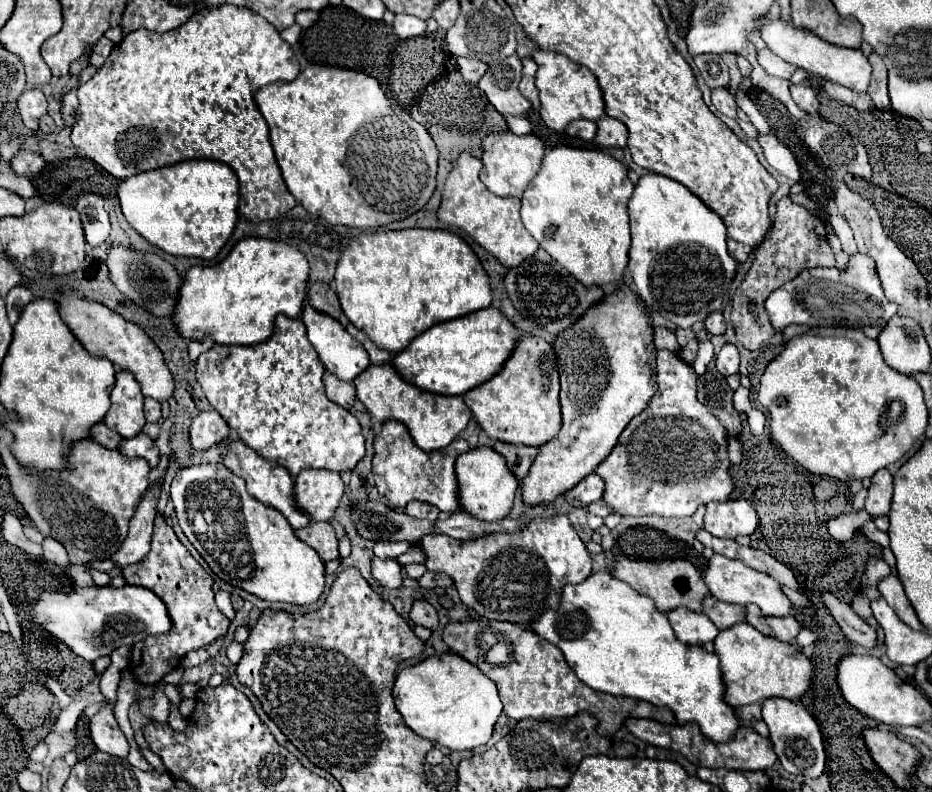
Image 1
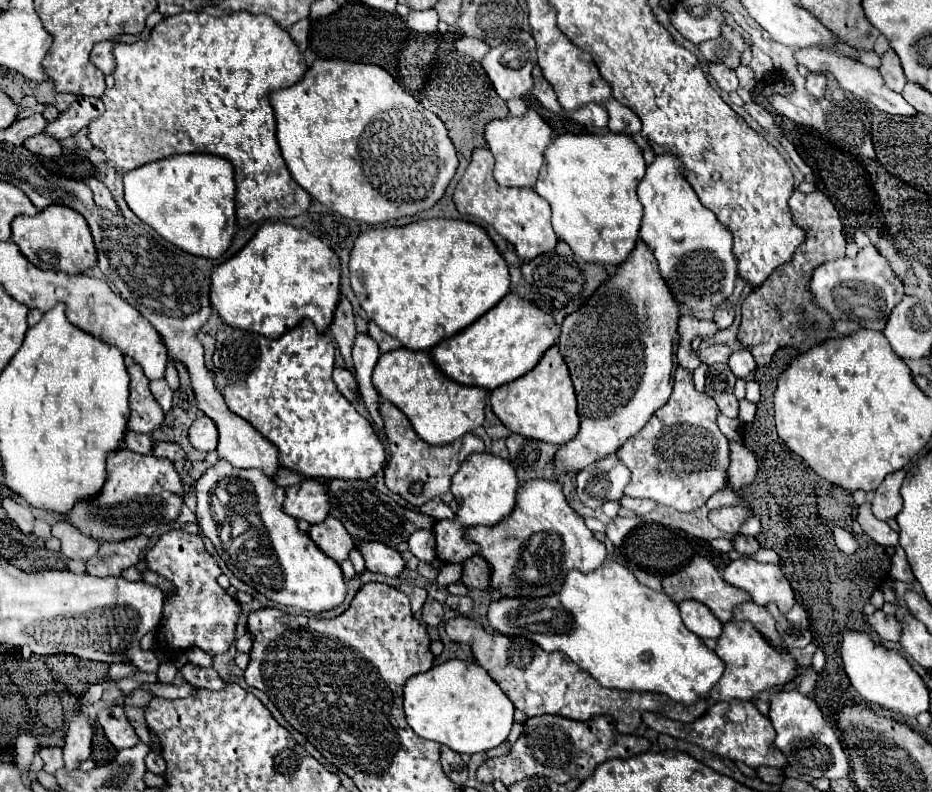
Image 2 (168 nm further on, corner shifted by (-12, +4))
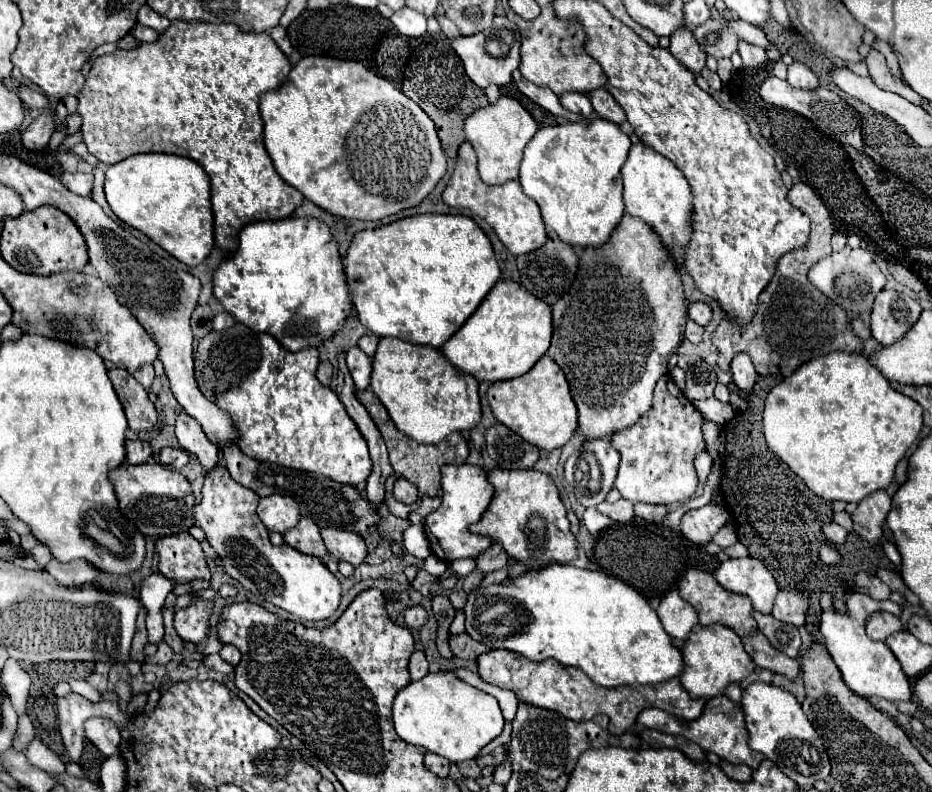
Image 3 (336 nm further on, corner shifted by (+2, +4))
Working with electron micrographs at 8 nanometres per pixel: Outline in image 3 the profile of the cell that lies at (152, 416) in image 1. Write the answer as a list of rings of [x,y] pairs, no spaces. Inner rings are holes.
[[[143,364],[141,368],[135,370],[133,376],[135,376],[135,380],[137,380],[139,384],[143,384],[143,386],[147,388],[149,400],[155,402],[155,394],[151,394],[151,382],[153,382],[153,378],[155,378],[155,374],[153,374],[153,366],[151,366],[151,364]]]

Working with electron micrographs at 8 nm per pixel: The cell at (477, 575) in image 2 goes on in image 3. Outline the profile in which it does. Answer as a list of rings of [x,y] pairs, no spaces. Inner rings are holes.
[[[493,544],[489,550],[483,552],[481,558],[477,558],[477,566],[479,570],[483,570],[485,574],[493,572],[493,570],[499,570],[507,564],[507,552],[503,550],[501,544]]]

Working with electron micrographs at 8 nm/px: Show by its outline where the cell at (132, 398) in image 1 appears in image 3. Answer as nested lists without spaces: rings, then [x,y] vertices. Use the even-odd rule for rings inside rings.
[[[111,368],[109,378],[125,408],[129,428],[135,432],[151,430],[157,424],[157,412],[153,402],[147,398],[145,388],[123,368]]]

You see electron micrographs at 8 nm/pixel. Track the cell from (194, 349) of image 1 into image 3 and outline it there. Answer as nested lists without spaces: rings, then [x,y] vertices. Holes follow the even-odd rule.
[[[221,312],[213,320],[213,330],[225,330],[225,328],[231,328],[233,324],[235,324],[235,318],[229,312]]]

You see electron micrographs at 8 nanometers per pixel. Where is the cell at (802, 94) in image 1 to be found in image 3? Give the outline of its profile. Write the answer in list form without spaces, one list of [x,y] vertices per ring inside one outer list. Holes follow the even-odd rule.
[[[793,62],[789,66],[789,74],[787,74],[787,82],[793,88],[803,88],[803,90],[815,90],[819,86],[817,76],[811,72],[809,66],[801,64],[801,62]]]

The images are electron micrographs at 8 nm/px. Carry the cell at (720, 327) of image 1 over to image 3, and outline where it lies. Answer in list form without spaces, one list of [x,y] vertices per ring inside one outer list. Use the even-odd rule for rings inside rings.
[[[691,302],[689,304],[689,318],[699,326],[707,326],[711,320],[711,306],[705,302]]]

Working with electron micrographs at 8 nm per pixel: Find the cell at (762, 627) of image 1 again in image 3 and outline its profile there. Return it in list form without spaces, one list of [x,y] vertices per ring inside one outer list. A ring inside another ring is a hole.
[[[753,612],[755,620],[757,620],[757,626],[759,630],[767,636],[767,640],[783,650],[789,658],[797,658],[799,654],[799,648],[801,648],[801,636],[799,636],[799,630],[795,626],[787,626],[787,624],[781,624],[779,620],[775,620],[771,614],[761,614],[761,612]]]

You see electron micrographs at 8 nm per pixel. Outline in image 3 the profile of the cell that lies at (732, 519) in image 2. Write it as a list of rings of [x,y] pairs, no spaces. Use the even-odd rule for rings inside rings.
[[[707,504],[683,514],[679,532],[693,544],[709,544],[719,528],[729,522],[729,512],[723,506]]]

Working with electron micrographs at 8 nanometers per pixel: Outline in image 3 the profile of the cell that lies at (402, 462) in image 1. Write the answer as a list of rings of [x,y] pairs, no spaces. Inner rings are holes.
[[[357,390],[355,394],[357,394],[357,400],[359,400],[359,402],[367,408],[367,412],[371,414],[371,418],[373,418],[373,422],[377,424],[377,428],[379,428],[379,432],[381,432],[385,444],[387,444],[387,450],[389,450],[389,460],[391,460],[391,466],[393,466],[393,474],[391,474],[391,478],[387,478],[387,484],[385,484],[385,488],[387,488],[385,504],[387,504],[387,508],[389,508],[389,512],[391,512],[393,516],[397,516],[397,518],[407,518],[409,512],[419,506],[419,500],[417,500],[413,506],[395,500],[395,496],[393,496],[393,484],[395,484],[395,480],[397,480],[397,478],[409,480],[409,482],[417,488],[419,498],[423,498],[423,496],[437,496],[437,494],[439,494],[439,488],[441,488],[441,466],[443,466],[443,464],[465,464],[465,460],[467,460],[467,456],[469,456],[469,446],[467,446],[465,438],[463,438],[459,432],[449,434],[441,444],[435,444],[435,446],[419,444],[419,442],[407,438],[403,432],[397,430],[397,426],[393,424],[393,420],[391,420],[389,414],[387,414],[387,408],[379,402],[379,398],[377,398],[371,390]]]

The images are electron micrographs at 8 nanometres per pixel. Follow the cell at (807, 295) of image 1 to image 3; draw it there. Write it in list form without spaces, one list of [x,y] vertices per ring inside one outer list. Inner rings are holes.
[[[845,246],[845,248],[837,250],[837,252],[825,256],[823,260],[819,260],[809,270],[809,280],[827,298],[831,298],[839,306],[843,306],[847,312],[859,314],[859,316],[863,316],[865,312],[871,312],[875,296],[885,286],[885,276],[881,274],[881,270],[877,268],[877,264],[873,262],[869,250],[865,250],[865,248],[851,248],[851,246]]]

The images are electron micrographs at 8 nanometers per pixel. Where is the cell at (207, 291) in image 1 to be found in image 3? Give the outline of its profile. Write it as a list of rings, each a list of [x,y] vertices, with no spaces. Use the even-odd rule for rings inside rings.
[[[283,218],[279,220],[263,220],[253,222],[253,224],[247,224],[241,234],[238,235],[239,246],[237,252],[231,256],[231,258],[225,258],[221,262],[221,266],[215,270],[215,276],[213,276],[213,294],[215,298],[223,304],[223,308],[235,316],[237,322],[253,328],[255,332],[267,332],[271,336],[275,336],[289,352],[297,352],[297,350],[303,350],[303,348],[309,348],[309,346],[319,346],[323,340],[329,340],[333,338],[343,326],[345,326],[345,320],[351,316],[353,312],[353,298],[351,298],[351,292],[349,292],[349,286],[347,286],[347,278],[345,278],[345,268],[343,268],[343,262],[341,262],[341,256],[339,256],[339,246],[335,242],[335,238],[331,236],[329,228],[317,220],[317,218]]]

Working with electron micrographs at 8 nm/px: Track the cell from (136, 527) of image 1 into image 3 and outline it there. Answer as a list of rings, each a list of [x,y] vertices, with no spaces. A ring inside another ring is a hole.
[[[51,560],[47,564],[47,572],[63,586],[81,586],[97,578],[97,574],[101,574],[91,564],[85,564],[85,560],[71,560],[69,564]]]

